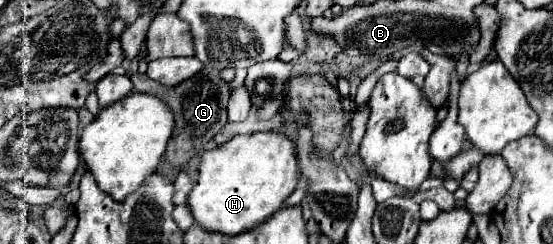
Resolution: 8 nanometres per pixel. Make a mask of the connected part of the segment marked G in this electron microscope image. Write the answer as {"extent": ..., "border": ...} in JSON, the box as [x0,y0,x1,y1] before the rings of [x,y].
{"extent":[131,65,231,167],"border":[[[207,65],[207,67],[203,67],[201,73],[197,73],[197,77],[191,77],[189,81],[183,81],[181,85],[175,85],[173,89],[169,89],[165,85],[157,85],[143,73],[131,75],[131,81],[133,81],[135,91],[139,91],[139,93],[145,91],[145,93],[151,93],[151,95],[167,101],[167,105],[175,113],[175,131],[173,131],[169,147],[165,151],[165,159],[173,167],[187,165],[187,161],[195,153],[199,153],[203,149],[203,145],[207,145],[215,137],[215,133],[219,133],[227,123],[225,109],[227,109],[231,89],[229,89],[229,83],[223,81],[223,77],[219,75],[219,69],[213,69]]]}

